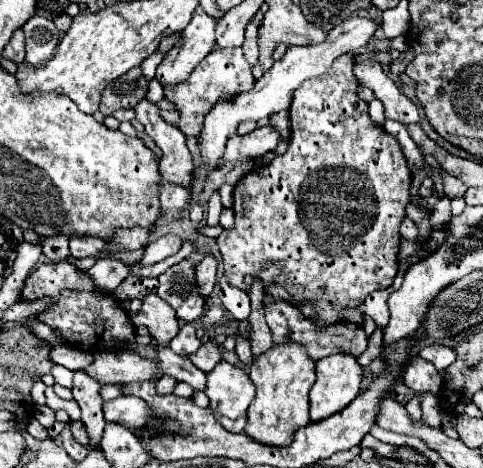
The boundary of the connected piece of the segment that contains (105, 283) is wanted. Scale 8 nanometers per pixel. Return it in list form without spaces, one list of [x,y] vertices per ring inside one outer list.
[[[99,258],[87,274],[93,278],[95,286],[101,292],[115,292],[115,288],[129,276],[129,266],[123,266],[121,262],[115,262],[111,258]]]

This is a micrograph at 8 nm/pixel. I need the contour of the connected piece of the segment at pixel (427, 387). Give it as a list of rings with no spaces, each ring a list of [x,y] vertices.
[[[423,358],[411,360],[411,364],[407,366],[407,370],[403,374],[403,382],[413,392],[433,392],[433,394],[439,394],[439,390],[443,388],[441,374],[435,370],[435,366],[431,362],[427,362]]]

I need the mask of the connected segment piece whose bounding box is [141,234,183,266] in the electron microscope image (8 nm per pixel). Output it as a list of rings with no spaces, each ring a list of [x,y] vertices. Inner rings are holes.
[[[165,234],[165,236],[161,236],[161,238],[155,240],[155,242],[151,242],[151,244],[145,248],[145,256],[143,256],[141,264],[151,266],[151,264],[155,264],[155,262],[161,262],[161,260],[173,256],[173,254],[179,252],[181,244],[183,244],[183,242],[181,242],[179,236],[175,236],[175,234]]]

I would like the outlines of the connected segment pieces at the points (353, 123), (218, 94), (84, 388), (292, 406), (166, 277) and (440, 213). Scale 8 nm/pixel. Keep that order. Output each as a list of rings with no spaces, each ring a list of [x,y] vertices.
[[[343,54],[323,76],[307,80],[295,90],[289,108],[291,138],[287,152],[275,156],[269,166],[261,166],[239,180],[239,186],[233,190],[235,224],[217,238],[231,286],[249,292],[251,286],[245,286],[245,276],[253,276],[275,302],[289,302],[295,308],[327,302],[331,306],[319,306],[319,310],[327,308],[329,314],[313,318],[319,328],[343,320],[339,306],[357,308],[369,292],[393,284],[399,270],[399,224],[405,218],[405,204],[411,200],[411,170],[407,160],[397,140],[371,122],[367,104],[359,100],[353,60],[351,54]]]
[[[217,48],[199,62],[199,66],[185,82],[181,82],[179,86],[165,86],[165,100],[169,100],[181,114],[181,120],[177,124],[179,130],[183,130],[183,134],[187,136],[199,138],[203,118],[215,106],[215,102],[219,102],[219,98],[229,100],[241,92],[251,90],[254,84],[252,67],[243,58],[241,48]]]
[[[81,370],[75,372],[71,392],[73,392],[73,400],[81,408],[81,422],[85,424],[89,436],[89,448],[99,448],[105,428],[103,410],[101,410],[103,400],[99,396],[99,388],[101,388],[99,382],[91,382],[91,378],[87,378],[87,374],[83,374]]]
[[[295,342],[283,346],[275,344],[255,358],[249,368],[249,378],[255,384],[257,394],[247,410],[247,426],[243,428],[243,434],[265,446],[289,446],[295,432],[309,424],[307,394],[315,382],[315,362],[311,362],[307,352]]]
[[[183,260],[171,266],[157,280],[157,296],[175,308],[177,318],[183,322],[193,322],[203,316],[207,302],[199,298],[195,286],[195,266],[191,260]]]
[[[441,198],[439,202],[435,202],[433,206],[433,212],[431,212],[431,226],[445,226],[449,220],[451,220],[451,200],[449,198]]]

